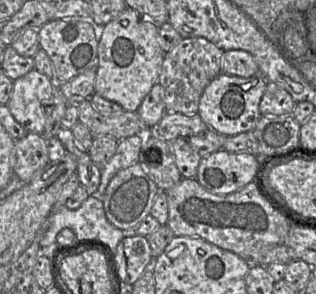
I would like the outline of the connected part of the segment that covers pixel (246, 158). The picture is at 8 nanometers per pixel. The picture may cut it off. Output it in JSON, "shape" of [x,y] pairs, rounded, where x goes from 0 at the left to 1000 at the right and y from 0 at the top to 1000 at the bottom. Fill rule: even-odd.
{"shape":[[[693,510],[636,541],[617,609],[646,643],[668,656],[687,663],[722,663],[763,646],[794,619],[807,626],[826,578],[829,548],[832,537],[826,537],[826,531],[810,531],[788,517],[725,517],[715,510]]]}

